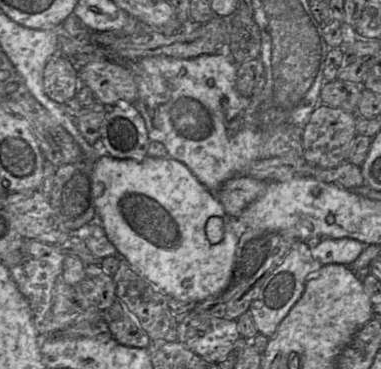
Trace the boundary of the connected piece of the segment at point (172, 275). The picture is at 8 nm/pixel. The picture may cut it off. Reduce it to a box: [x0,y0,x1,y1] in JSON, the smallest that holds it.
[93,152,241,303]

